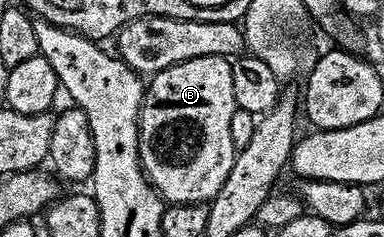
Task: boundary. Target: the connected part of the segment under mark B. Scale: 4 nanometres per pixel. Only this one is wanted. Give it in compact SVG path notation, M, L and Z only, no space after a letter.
M224 57L188 59L153 74L145 86L138 116L138 157L163 202L209 203L232 171L236 150L230 124L236 106L230 67Z

